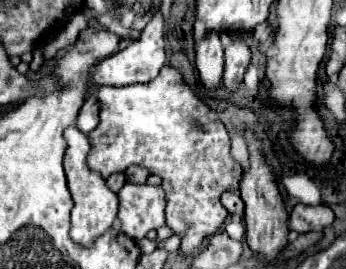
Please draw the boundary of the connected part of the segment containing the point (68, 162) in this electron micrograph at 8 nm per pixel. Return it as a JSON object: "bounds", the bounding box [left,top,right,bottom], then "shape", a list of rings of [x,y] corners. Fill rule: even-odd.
{"bounds":[64,127,118,247],"shape":[[[68,127],[64,131],[64,139],[68,143],[68,149],[64,155],[64,171],[66,171],[66,179],[68,179],[68,189],[74,199],[70,237],[74,243],[78,243],[82,247],[92,247],[96,237],[100,237],[108,229],[112,229],[116,215],[118,215],[118,197],[114,191],[108,189],[106,181],[98,173],[88,169],[88,165],[86,165],[86,155],[90,151],[88,137],[82,131],[78,131],[76,127]]]}

